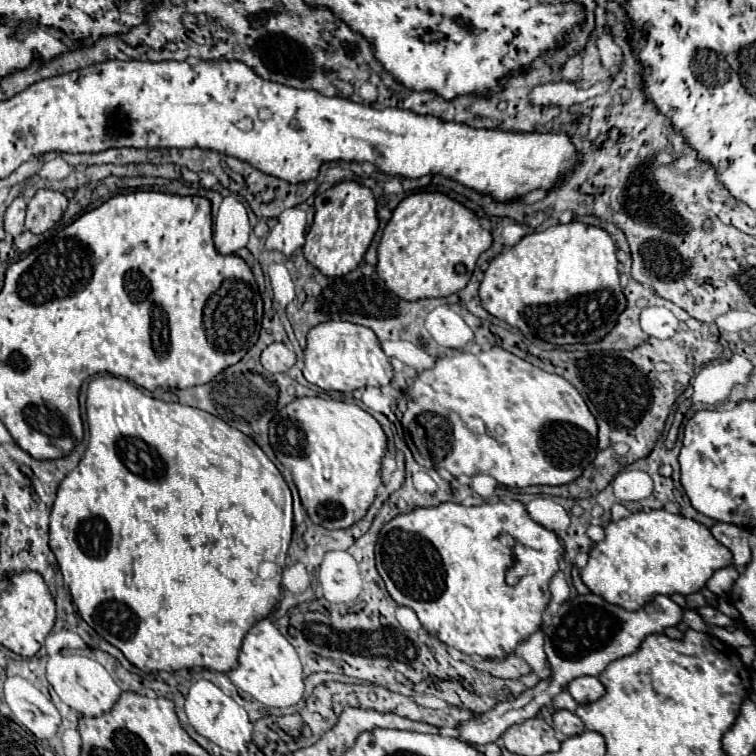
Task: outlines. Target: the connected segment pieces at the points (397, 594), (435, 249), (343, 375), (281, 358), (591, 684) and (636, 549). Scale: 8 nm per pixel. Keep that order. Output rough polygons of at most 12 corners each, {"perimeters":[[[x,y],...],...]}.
{"perimeters":[[[517,500],[381,528],[391,598],[463,654],[541,628],[563,548]],[[441,192],[401,200],[377,274],[409,302],[467,286],[491,232]],[[329,320],[307,334],[303,376],[347,394],[387,386],[373,330]],[[281,342],[261,352],[267,372],[287,372],[295,352]],[[579,676],[567,690],[579,704],[595,702],[605,694],[597,676]],[[664,509],[605,526],[581,580],[639,610],[695,594],[731,550]]]}

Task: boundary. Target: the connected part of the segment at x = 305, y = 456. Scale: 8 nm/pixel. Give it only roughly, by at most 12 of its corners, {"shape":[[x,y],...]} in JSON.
{"shape":[[295,398],[269,424],[309,518],[341,530],[381,486],[357,404]]}

